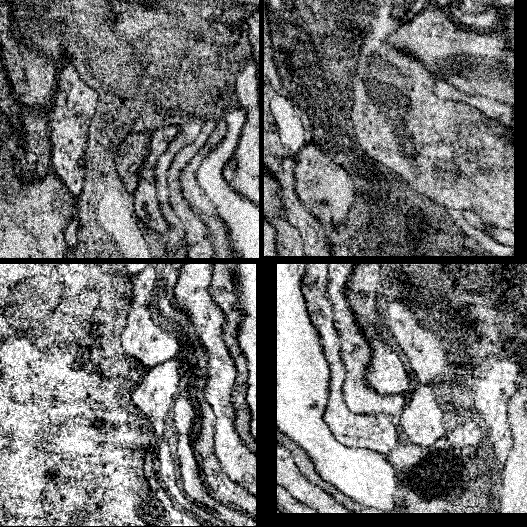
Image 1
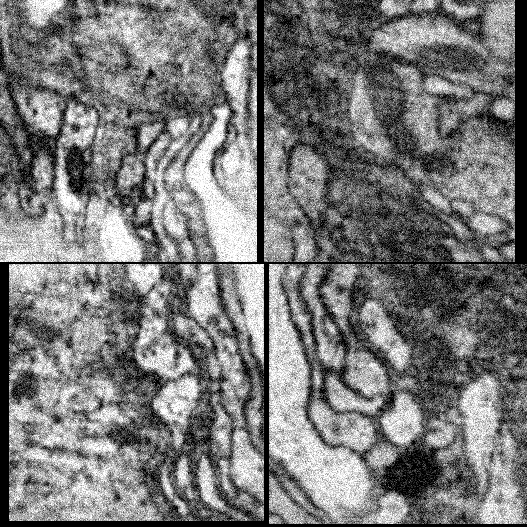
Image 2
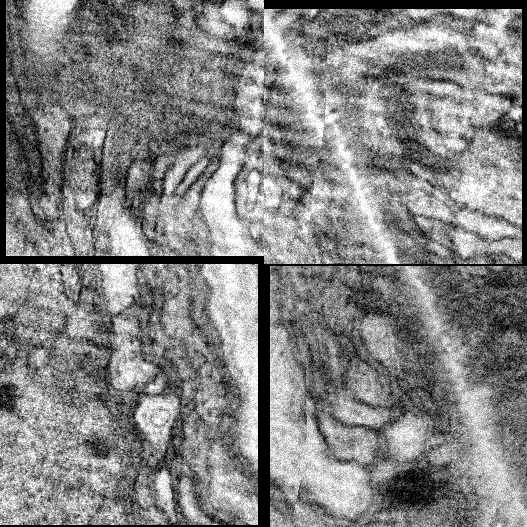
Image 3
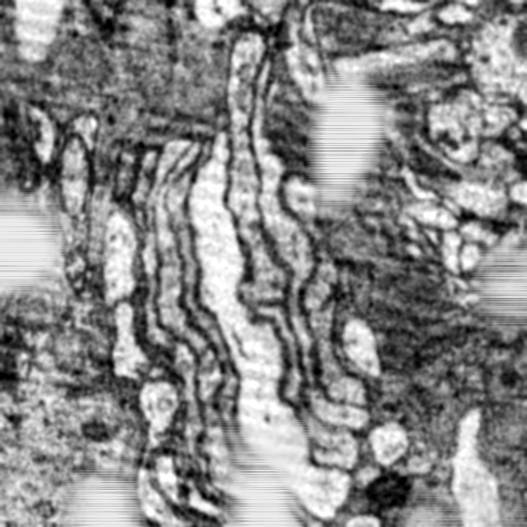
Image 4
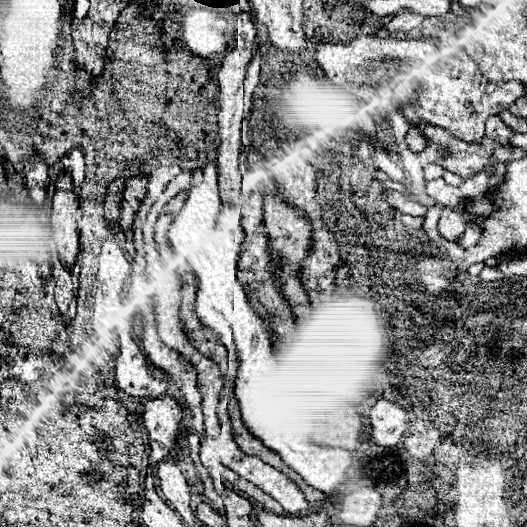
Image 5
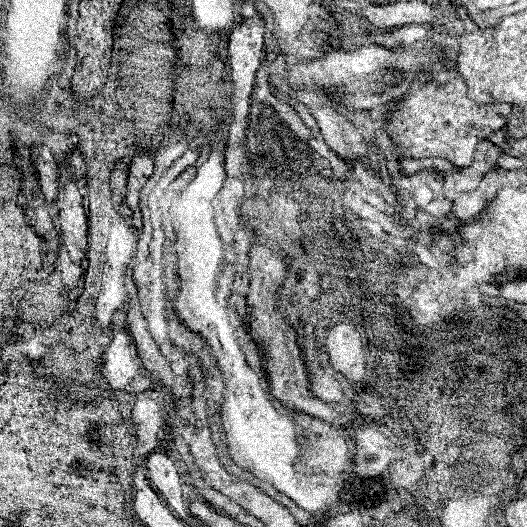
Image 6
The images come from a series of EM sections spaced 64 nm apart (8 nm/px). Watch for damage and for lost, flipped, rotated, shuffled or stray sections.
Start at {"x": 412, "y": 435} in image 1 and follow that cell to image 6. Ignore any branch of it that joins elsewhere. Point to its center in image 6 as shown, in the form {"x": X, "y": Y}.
{"x": 374, "y": 452}

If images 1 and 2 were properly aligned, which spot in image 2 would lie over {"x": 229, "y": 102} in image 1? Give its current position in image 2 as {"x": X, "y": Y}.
{"x": 222, "y": 93}

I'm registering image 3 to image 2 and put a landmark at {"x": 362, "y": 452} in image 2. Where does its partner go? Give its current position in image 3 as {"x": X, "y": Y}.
{"x": 373, "y": 465}

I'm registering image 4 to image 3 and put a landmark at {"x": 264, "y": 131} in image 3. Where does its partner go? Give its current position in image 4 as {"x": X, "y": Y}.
{"x": 268, "y": 103}

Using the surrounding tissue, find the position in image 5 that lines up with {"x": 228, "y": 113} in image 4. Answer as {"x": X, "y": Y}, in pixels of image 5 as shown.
{"x": 220, "y": 137}

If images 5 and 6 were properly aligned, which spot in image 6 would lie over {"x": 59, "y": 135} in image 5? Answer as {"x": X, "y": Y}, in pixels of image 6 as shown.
{"x": 67, "y": 111}

